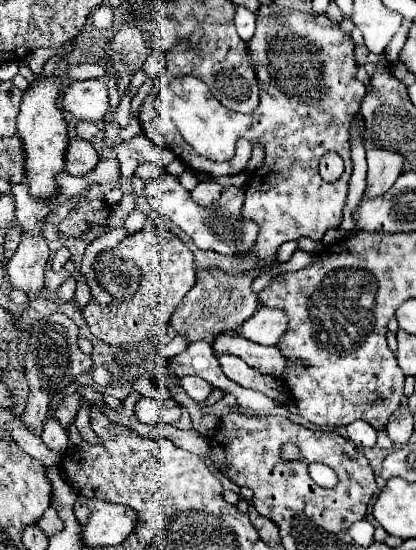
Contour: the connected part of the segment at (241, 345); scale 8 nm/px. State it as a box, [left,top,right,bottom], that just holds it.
[212,336,288,380]

